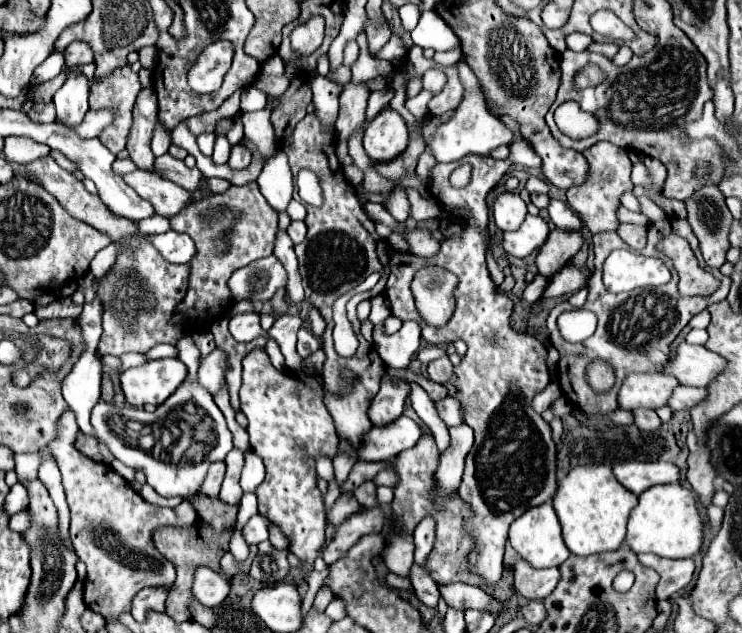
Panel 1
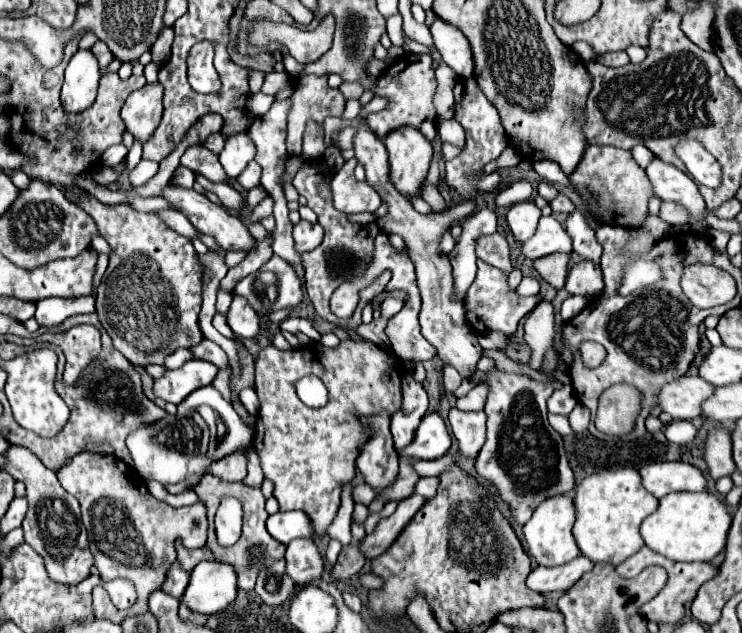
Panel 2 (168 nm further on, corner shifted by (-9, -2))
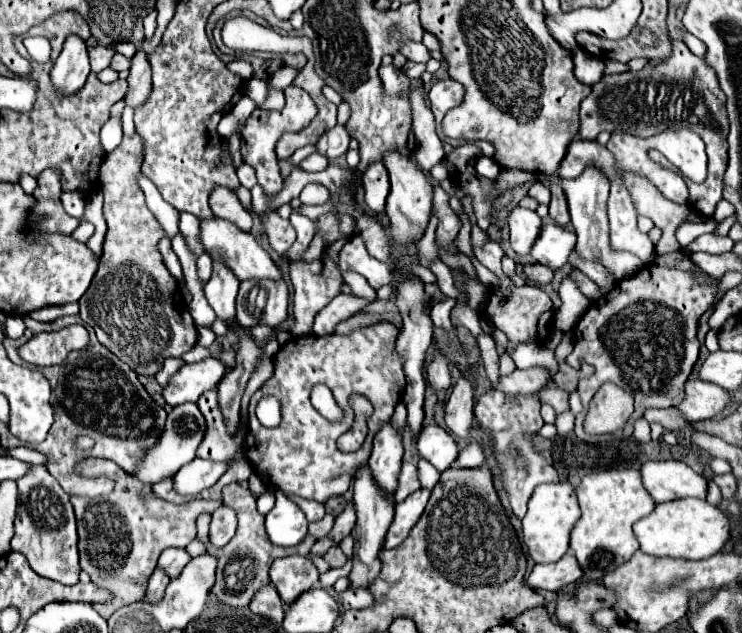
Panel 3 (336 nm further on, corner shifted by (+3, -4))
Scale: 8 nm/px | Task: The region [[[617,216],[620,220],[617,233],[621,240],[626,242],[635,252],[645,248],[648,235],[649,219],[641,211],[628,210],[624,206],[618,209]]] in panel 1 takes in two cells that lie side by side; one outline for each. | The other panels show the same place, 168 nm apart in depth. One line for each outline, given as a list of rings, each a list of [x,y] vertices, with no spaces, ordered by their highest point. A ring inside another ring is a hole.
[[[624,206],[618,209],[617,216],[620,222],[626,222],[627,224],[635,224],[637,226],[644,226],[646,229],[650,226],[649,219],[641,211],[628,210]]]
[[[620,222],[616,232],[619,234],[620,238],[622,238],[621,240],[624,240],[624,242],[629,245],[630,249],[635,252],[641,251],[645,248],[645,245],[647,245],[648,229],[644,226]]]

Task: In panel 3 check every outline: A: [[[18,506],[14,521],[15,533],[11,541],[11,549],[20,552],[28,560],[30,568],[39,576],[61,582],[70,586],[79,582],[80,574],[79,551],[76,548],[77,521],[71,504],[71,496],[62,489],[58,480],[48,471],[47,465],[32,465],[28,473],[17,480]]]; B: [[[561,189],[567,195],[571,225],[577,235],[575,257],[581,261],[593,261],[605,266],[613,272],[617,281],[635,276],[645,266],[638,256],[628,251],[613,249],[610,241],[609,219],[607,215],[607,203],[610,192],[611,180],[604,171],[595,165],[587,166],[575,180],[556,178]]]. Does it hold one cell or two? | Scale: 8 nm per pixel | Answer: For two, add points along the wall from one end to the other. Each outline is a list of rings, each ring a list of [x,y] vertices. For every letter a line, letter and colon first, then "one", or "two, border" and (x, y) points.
A: one
B: one

